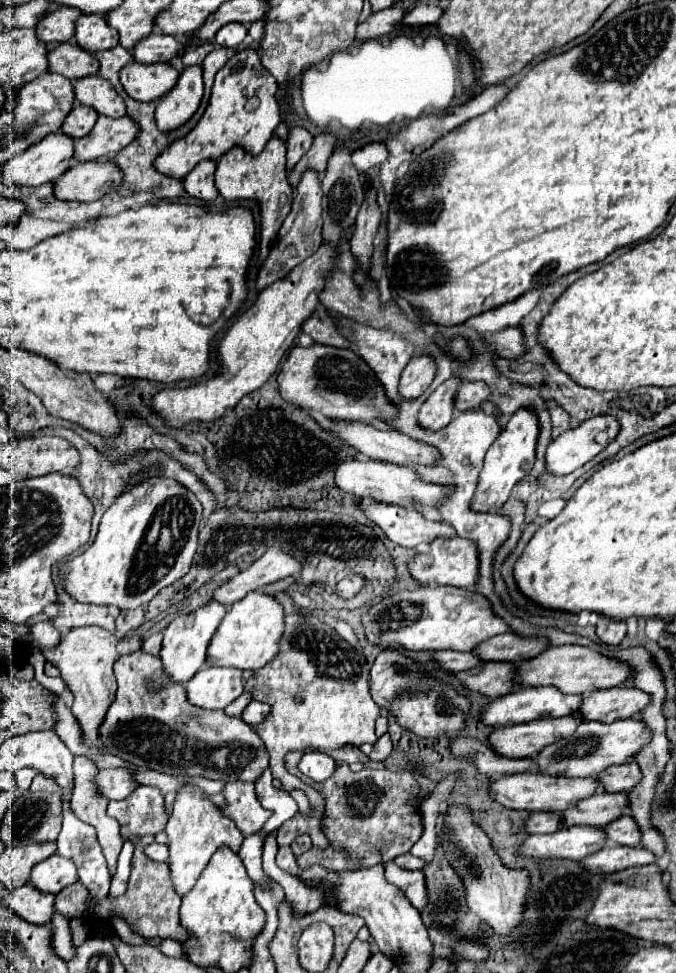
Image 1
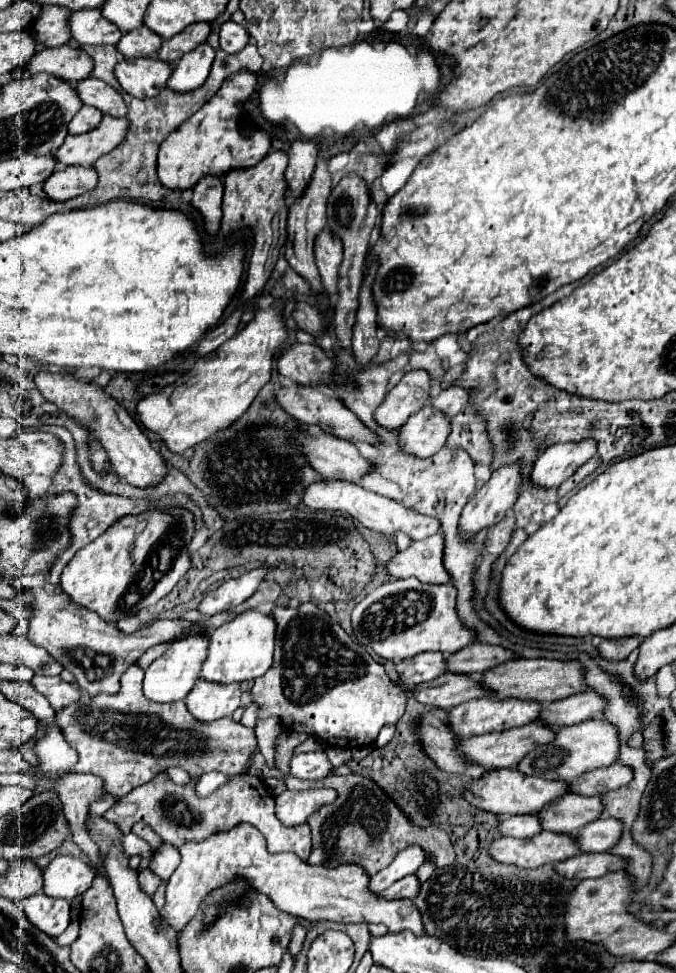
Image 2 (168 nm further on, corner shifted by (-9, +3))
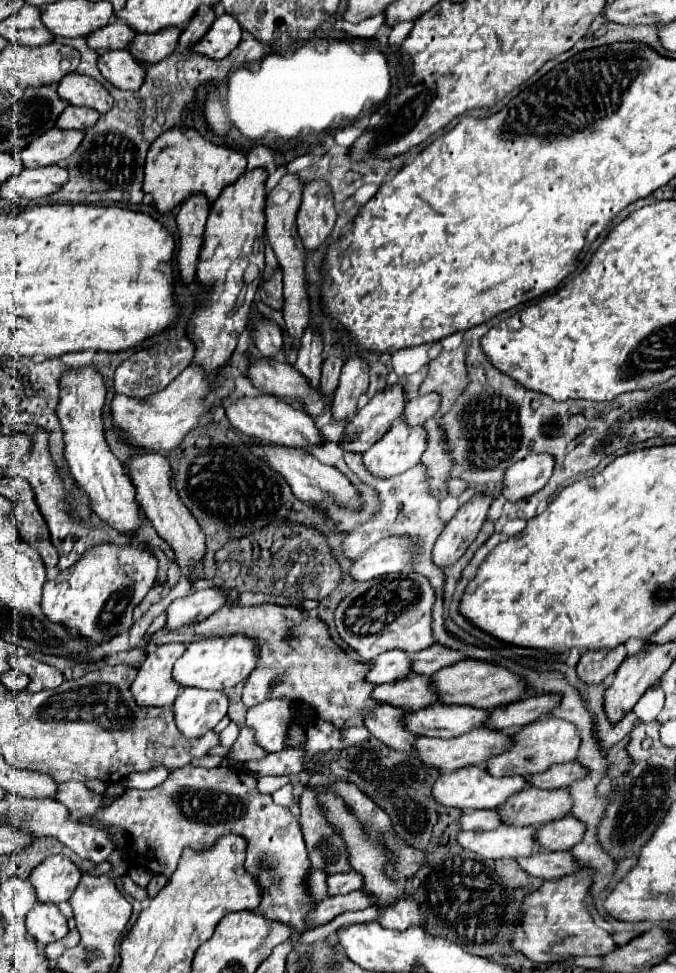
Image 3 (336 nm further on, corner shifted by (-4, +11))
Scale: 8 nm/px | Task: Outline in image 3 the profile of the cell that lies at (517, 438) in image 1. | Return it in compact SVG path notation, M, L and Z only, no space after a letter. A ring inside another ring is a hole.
M481 493L475 495L445 525L443 533L439 535L439 539L431 551L433 563L437 567L445 569L445 567L453 565L467 551L467 547L475 541L479 529L485 523L491 501L493 501L493 497L483 497Z

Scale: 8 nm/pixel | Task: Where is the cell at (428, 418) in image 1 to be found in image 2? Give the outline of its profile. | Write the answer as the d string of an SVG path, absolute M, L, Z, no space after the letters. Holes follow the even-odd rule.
M424 405L400 429L400 443L406 453L430 457L444 447L452 431L450 419L432 405Z

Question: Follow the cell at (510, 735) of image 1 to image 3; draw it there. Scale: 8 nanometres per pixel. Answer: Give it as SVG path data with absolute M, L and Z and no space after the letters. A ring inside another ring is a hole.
M477 727L477 729L469 731L469 733L463 733L463 735L453 737L453 739L417 737L415 743L413 743L413 749L415 749L415 757L425 767L455 771L455 769L469 767L469 765L483 765L489 757L493 757L493 753L503 753L505 749L509 749L509 735L503 735L499 731L491 731L487 727Z

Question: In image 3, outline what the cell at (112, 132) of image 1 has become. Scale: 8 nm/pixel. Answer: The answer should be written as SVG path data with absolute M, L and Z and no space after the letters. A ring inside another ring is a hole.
M49 129L33 139L25 149L17 151L15 157L23 163L25 169L29 167L45 167L65 161L73 149L81 143L85 131L63 131L63 129Z

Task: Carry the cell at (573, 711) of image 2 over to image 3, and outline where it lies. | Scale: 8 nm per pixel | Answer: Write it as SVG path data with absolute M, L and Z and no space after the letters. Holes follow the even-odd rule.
M531 695L525 699L517 699L509 705L493 709L485 721L485 727L493 731L513 733L513 729L521 729L521 725L529 725L541 715L549 715L549 709L553 709L555 703L557 697L551 695Z

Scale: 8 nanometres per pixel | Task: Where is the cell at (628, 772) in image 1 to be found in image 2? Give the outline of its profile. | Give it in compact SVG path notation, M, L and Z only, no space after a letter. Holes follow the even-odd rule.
M614 763L606 769L594 769L586 773L586 777L580 777L578 781L570 783L572 793L580 795L604 795L608 791L614 791L618 787L628 785L634 779L634 769L622 763Z

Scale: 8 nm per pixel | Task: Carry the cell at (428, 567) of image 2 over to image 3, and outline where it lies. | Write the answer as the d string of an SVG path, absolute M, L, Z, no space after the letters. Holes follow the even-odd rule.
M387 537L377 545L367 549L351 567L349 575L353 581L369 581L373 577L381 577L387 573L409 571L411 551L407 549L405 537Z

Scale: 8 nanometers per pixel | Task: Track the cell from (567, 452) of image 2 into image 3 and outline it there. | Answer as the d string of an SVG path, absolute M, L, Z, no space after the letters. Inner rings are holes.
M531 453L529 457L513 463L505 471L501 495L513 503L521 501L543 489L551 473L553 473L553 457Z

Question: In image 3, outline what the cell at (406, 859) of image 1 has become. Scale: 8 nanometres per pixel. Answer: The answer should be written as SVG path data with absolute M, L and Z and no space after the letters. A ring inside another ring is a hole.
M353 871L333 873L333 875L329 875L329 881L327 881L327 895L329 897L345 895L345 893L359 889L361 885L363 885L363 881L361 881L359 873L353 873Z

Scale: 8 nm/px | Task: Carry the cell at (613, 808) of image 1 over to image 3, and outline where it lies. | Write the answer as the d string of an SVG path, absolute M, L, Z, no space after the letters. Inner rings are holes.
M527 787L511 795L501 809L497 807L499 819L503 825L545 825L545 821L555 821L557 817L569 815L571 797L567 789L537 789Z

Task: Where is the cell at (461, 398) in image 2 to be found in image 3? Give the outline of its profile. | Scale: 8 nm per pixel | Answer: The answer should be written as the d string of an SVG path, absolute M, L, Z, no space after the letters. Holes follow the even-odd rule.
M427 393L411 399L405 405L403 411L403 421L407 425L423 425L427 419L431 419L439 411L439 395L437 393Z

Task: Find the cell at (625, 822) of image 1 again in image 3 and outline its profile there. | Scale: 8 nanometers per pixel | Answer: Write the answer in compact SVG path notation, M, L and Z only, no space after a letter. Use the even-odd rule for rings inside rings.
M567 815L563 819L541 825L535 833L535 841L543 851L567 851L581 841L583 831L585 827Z

